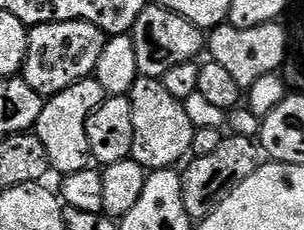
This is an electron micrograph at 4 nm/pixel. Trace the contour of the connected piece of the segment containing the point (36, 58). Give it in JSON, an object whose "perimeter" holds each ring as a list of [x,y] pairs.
{"perimeter":[[[82,20],[55,22],[54,24],[34,24],[29,28],[27,58],[20,70],[21,79],[43,97],[59,94],[67,86],[93,76],[95,66],[99,66],[99,54],[107,37],[99,26]]]}

